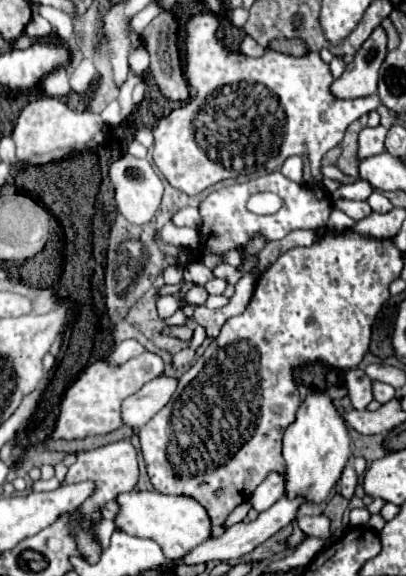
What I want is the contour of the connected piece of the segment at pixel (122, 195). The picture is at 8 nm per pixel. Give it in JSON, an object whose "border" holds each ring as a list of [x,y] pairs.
{"border":[[[122,155],[120,159],[116,159],[110,165],[108,171],[110,183],[114,187],[114,199],[116,199],[116,209],[122,217],[126,217],[132,225],[144,225],[148,223],[156,209],[160,207],[160,199],[162,199],[162,181],[160,177],[154,173],[152,165],[146,159],[138,159],[132,155]]]}

